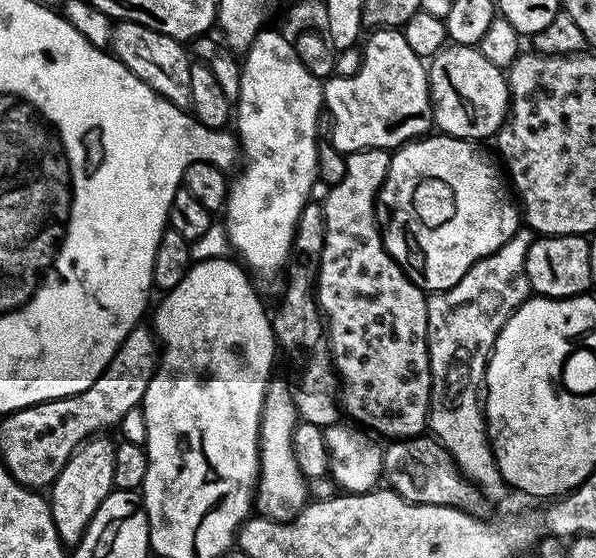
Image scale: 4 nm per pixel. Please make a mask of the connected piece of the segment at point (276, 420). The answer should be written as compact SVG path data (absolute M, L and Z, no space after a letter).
M278 378L271 379L266 386L266 397L260 418L258 435L258 487L256 489L256 508L261 515L270 520L293 520L308 503L307 481L296 462L292 446L294 429L298 427L298 408L294 405L291 385Z

